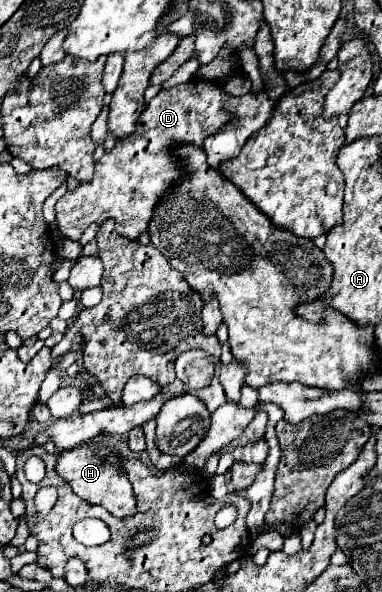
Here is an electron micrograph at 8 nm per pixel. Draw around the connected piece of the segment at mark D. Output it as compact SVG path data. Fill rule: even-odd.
M192 79L184 85L162 89L142 111L136 131L120 139L110 153L104 153L96 163L94 177L88 183L80 183L72 193L66 193L56 203L56 221L64 237L80 241L84 229L92 223L102 225L106 219L114 219L118 233L128 239L138 239L150 223L154 205L172 185L180 179L180 161L172 155L174 143L202 145L208 135L214 135L228 123L228 113L222 111L228 93L204 79ZM186 87L200 87L194 91L184 91Z

